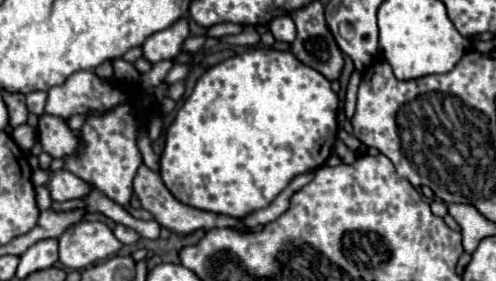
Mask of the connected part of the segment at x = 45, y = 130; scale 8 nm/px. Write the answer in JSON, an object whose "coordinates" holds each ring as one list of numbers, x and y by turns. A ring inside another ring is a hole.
{"coordinates":[[41,115,39,117,39,143,45,153,53,159,65,159,69,155,77,155,81,145,81,131,73,131,67,125,67,119,57,115]]}

